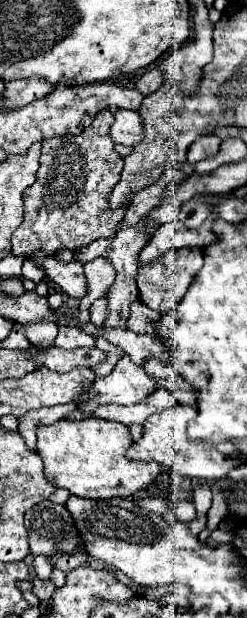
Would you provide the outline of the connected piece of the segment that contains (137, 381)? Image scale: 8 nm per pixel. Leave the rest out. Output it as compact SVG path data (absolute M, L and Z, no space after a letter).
M126 355L118 361L118 365L114 365L112 373L98 379L94 383L94 391L98 391L96 397L88 399L82 409L86 413L86 417L90 417L90 413L104 403L114 403L114 405L134 405L138 401L142 401L142 397L148 397L150 393L154 393L154 389L158 389L158 381L154 377L150 377L142 367L134 365Z

